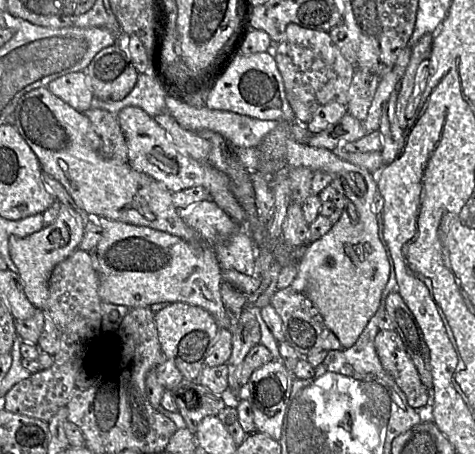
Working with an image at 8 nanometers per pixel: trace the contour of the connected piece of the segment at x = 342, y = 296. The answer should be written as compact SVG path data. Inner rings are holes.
M292 123L280 124L259 145L259 166L253 178L266 177L273 183L279 174L293 168L307 167L328 173L332 178L330 186L336 189L338 195L347 198L340 219L330 231L309 243L291 288L311 300L342 347L350 348L379 310L383 291L390 278L390 262L379 236L378 218L373 207L374 197L378 193L377 175L342 160L331 150L297 142L286 124Z

